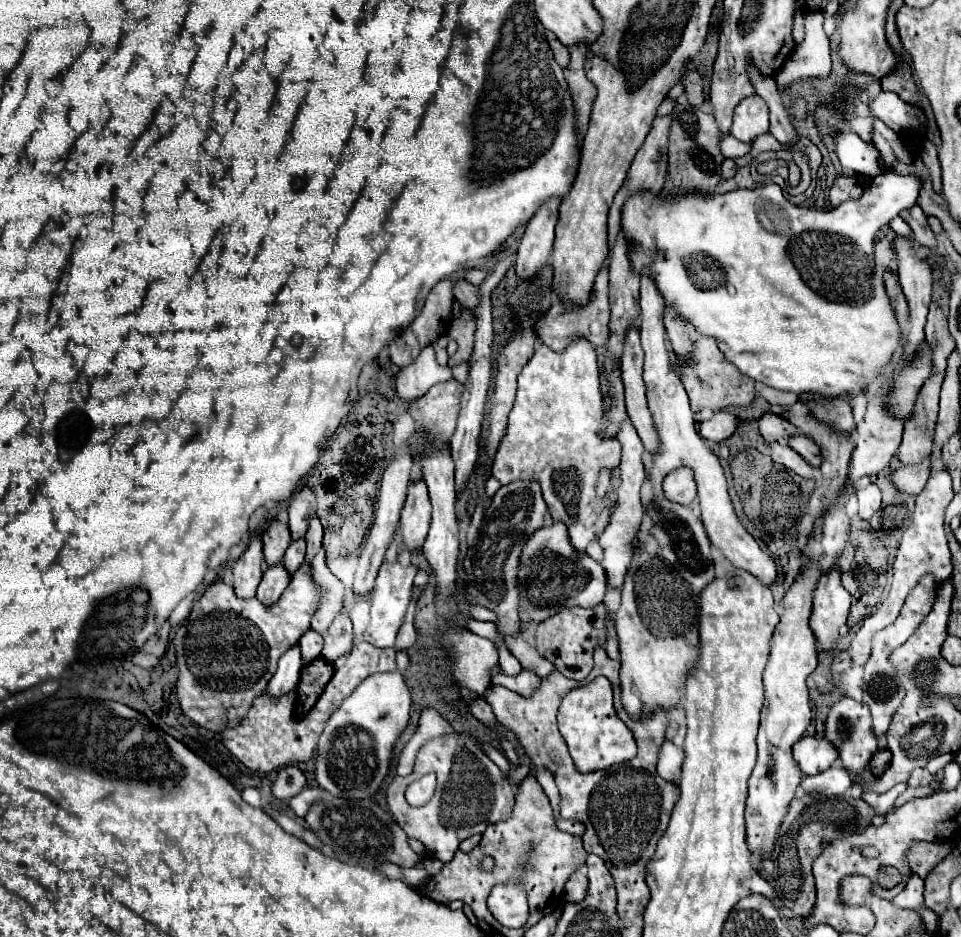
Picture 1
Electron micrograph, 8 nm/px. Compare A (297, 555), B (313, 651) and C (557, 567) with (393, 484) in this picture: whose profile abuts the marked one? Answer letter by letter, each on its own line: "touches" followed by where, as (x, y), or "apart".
A: apart
B: apart
C: apart

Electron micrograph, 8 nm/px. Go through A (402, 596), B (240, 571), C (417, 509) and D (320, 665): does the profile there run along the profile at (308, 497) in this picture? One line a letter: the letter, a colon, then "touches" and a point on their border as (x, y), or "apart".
A: apart
B: apart
C: apart
D: apart

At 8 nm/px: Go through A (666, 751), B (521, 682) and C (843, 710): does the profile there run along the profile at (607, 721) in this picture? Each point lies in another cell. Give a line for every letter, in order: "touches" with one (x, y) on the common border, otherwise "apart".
A: apart
B: apart
C: apart

